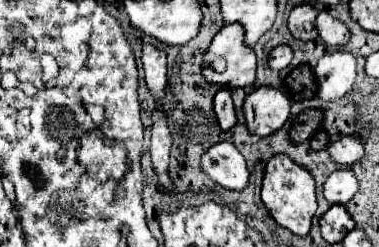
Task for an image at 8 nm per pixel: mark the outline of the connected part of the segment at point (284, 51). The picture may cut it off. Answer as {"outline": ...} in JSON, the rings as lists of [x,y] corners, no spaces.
{"outline":[[[278,45],[276,49],[272,49],[268,65],[274,71],[282,71],[282,69],[286,69],[290,65],[290,61],[292,61],[292,49],[288,45]]]}

